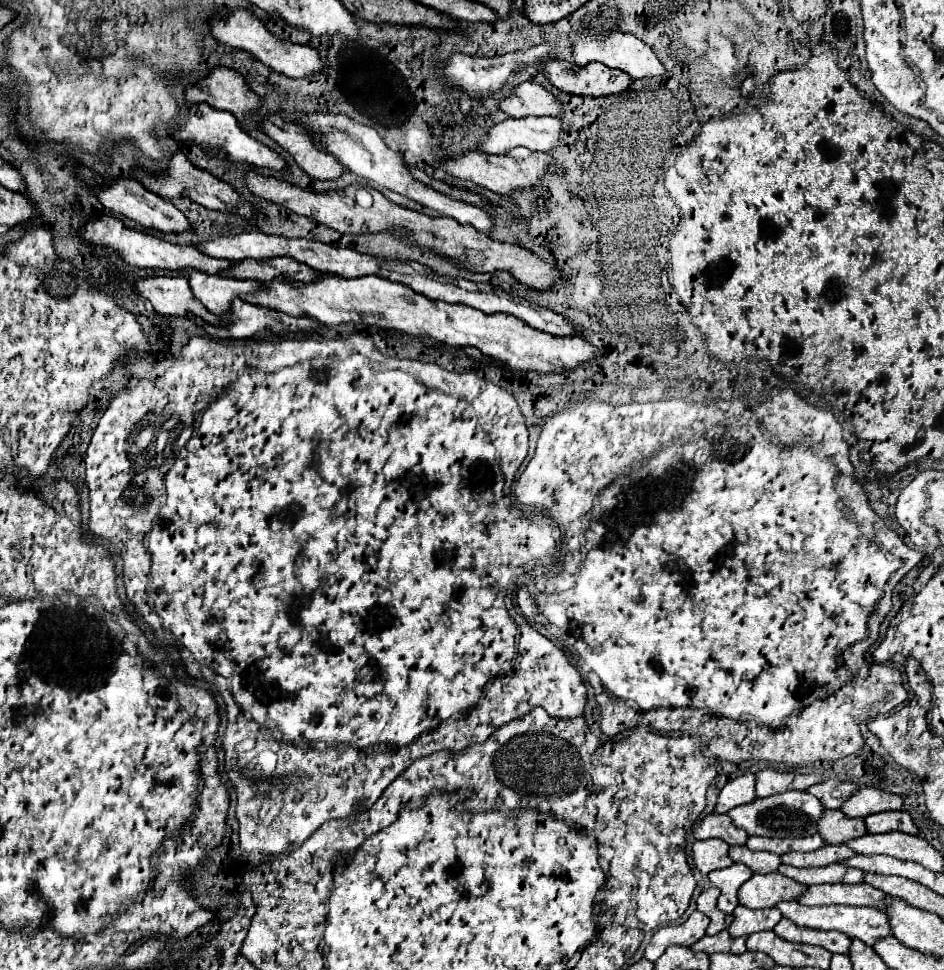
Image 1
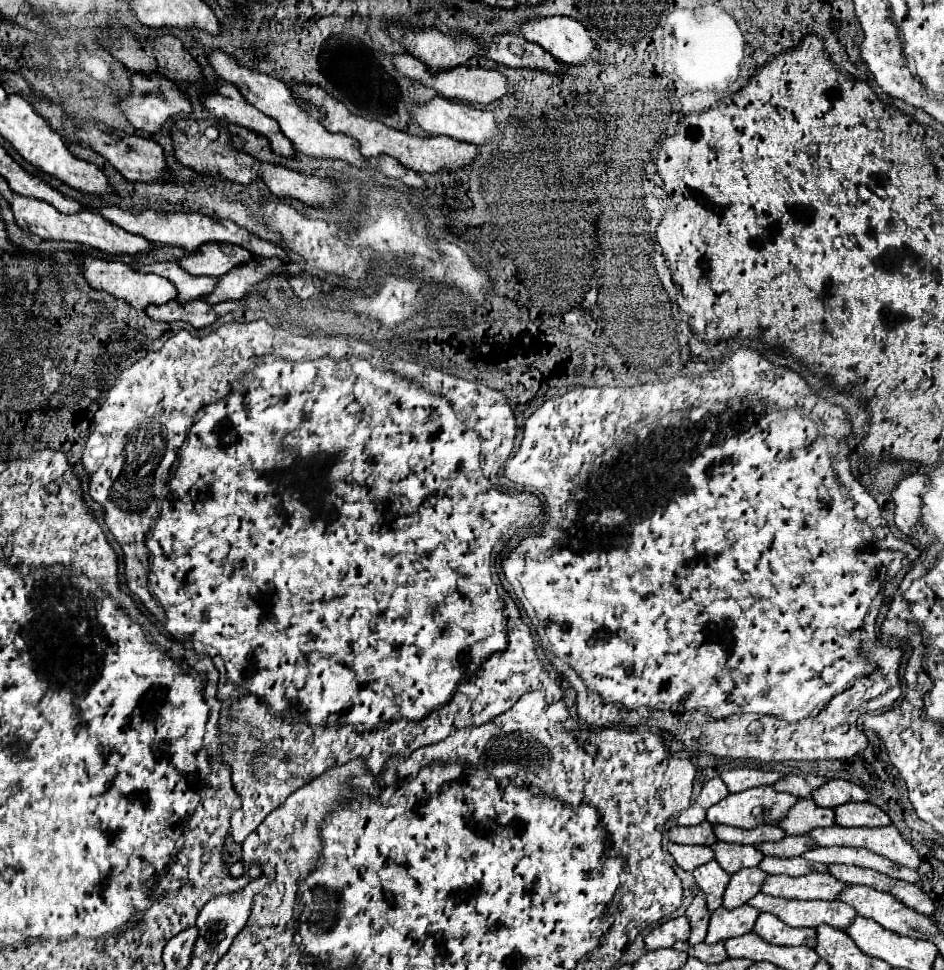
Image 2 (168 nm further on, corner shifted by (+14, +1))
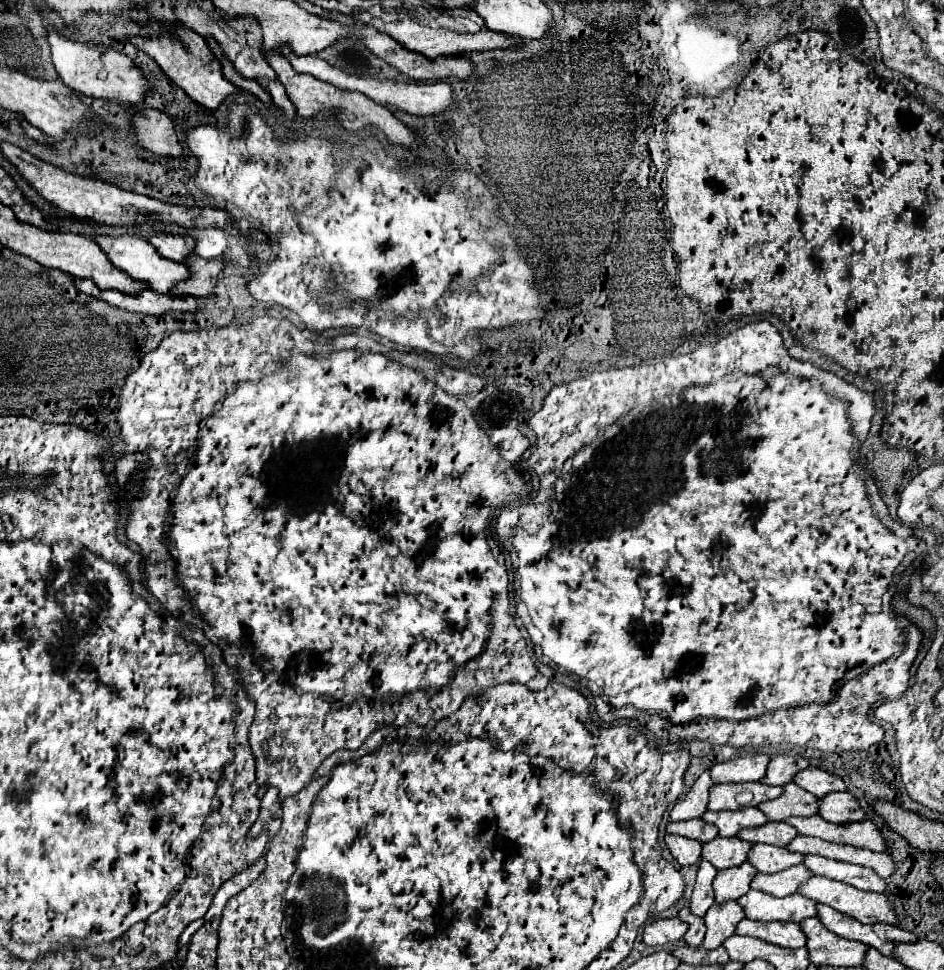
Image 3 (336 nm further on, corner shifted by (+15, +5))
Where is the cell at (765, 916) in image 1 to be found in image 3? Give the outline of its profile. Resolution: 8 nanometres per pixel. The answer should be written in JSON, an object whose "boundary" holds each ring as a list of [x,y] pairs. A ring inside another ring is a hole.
{"boundary":[[[735,900],[725,902],[725,904],[713,904],[705,914],[707,934],[705,934],[703,946],[707,950],[721,946],[729,936],[733,936],[735,926],[743,918],[745,918],[745,912],[741,910],[741,906]]]}

